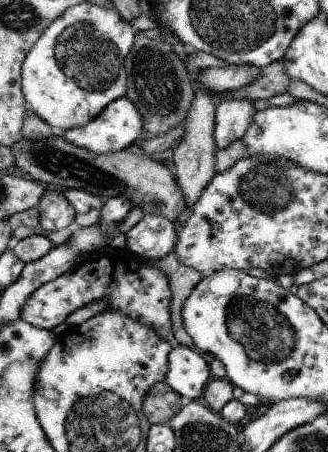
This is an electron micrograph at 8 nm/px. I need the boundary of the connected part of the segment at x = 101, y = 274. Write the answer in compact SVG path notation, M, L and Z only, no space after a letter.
M108 247L103 250L95 251L89 255L87 259L83 259L76 263L72 268L60 274L60 277L44 283L42 287L38 287L30 297L26 297L20 318L29 322L30 325L38 326L42 329L52 330L54 327L66 321L67 317L76 310L86 307L100 300L107 300L107 306L104 312L118 311L124 317L130 317L142 325L153 326L154 331L160 334L160 337L174 337L174 329L170 317L170 299L172 292L170 291L170 282L168 276L159 270L156 266L149 265L149 261L157 262L158 259L142 259L134 253L122 251L120 249Z

